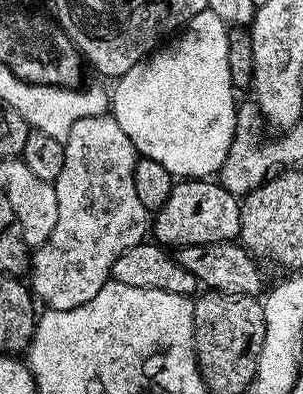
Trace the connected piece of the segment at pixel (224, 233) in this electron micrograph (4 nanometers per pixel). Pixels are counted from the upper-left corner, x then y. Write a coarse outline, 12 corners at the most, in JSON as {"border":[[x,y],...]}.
{"border":[[176,181],[154,211],[154,241],[238,239],[240,199],[218,181]]}

